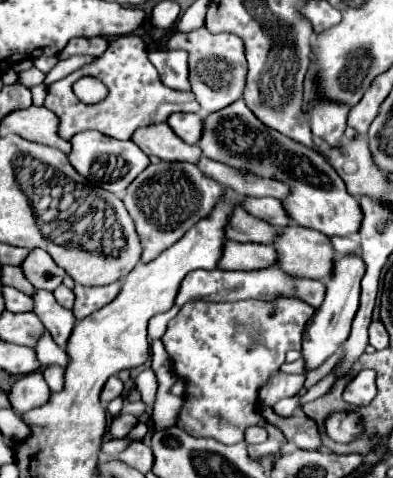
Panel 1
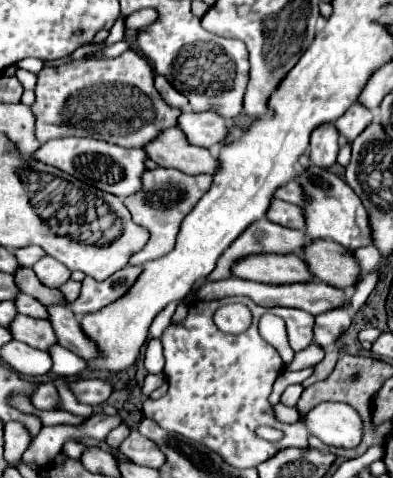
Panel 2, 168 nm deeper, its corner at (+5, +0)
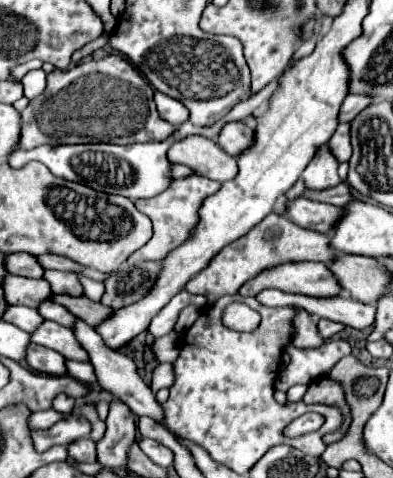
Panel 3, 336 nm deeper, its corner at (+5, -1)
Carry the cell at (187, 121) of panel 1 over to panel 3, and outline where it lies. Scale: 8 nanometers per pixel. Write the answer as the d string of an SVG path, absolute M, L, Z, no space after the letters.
M226 122L224 128L220 130L218 138L216 138L216 144L218 144L224 152L236 156L236 154L240 154L246 146L250 146L252 134L254 134L252 128L246 126L244 122Z

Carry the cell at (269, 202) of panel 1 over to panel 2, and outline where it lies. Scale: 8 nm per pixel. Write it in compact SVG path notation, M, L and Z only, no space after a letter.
M274 199L270 209L268 209L268 215L266 215L270 221L278 223L278 225L284 225L284 227L292 227L292 229L300 229L304 231L304 217L302 217L302 207L298 205L290 205L286 201L280 201L280 199Z

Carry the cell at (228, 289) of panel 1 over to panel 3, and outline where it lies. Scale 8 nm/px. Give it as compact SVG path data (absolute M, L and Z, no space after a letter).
M264 290L256 296L256 300L266 306L296 306L310 312L312 316L328 318L358 330L370 328L374 324L374 314L376 314L376 308L372 304L358 302L346 294L330 296L330 298L312 298L304 294L284 294L280 290L276 292Z

